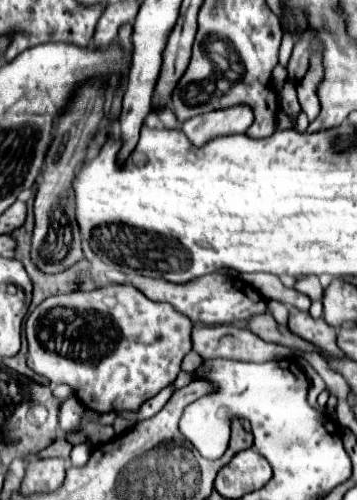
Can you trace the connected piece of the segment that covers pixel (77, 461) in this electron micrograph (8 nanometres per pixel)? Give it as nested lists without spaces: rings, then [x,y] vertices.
[[[81,443],[81,445],[75,445],[73,451],[71,451],[71,465],[73,467],[83,467],[91,457],[91,447],[87,443]]]

